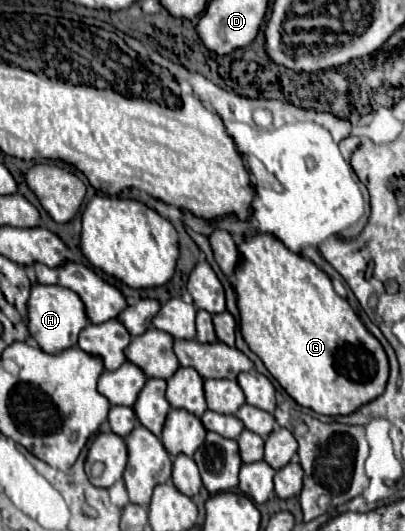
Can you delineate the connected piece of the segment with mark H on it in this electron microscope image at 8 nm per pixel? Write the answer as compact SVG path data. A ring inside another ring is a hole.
M35 284L31 288L29 296L29 332L35 338L35 342L45 350L47 354L59 354L67 348L77 346L79 332L89 324L85 306L81 298L63 286L45 286L45 284Z

